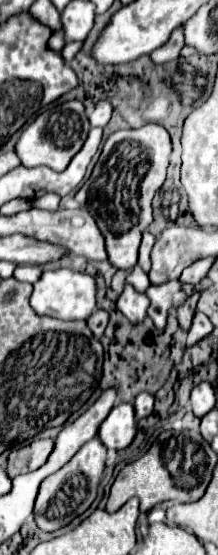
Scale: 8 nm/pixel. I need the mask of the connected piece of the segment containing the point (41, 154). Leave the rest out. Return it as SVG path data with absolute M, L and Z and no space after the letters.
M70 100L70 102L56 106L54 110L42 112L32 124L24 126L24 130L16 142L16 154L20 156L22 164L28 168L48 166L56 172L62 172L62 170L66 170L66 166L74 158L74 154L78 154L78 150L82 148L82 144L88 136L88 130L90 130L90 122L88 122L84 104L80 100Z

